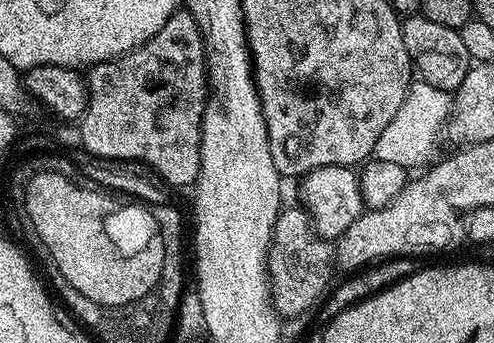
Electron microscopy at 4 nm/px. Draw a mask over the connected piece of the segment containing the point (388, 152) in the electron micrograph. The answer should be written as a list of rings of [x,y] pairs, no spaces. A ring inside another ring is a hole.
[[[423,81],[413,82],[406,93],[406,101],[402,101],[402,109],[398,109],[398,113],[394,113],[394,121],[390,121],[386,129],[382,129],[382,137],[378,137],[376,142],[375,158],[390,161],[393,165],[402,165],[405,169],[423,168],[431,164],[432,154],[440,139],[442,143],[453,106],[454,99],[449,92]]]

